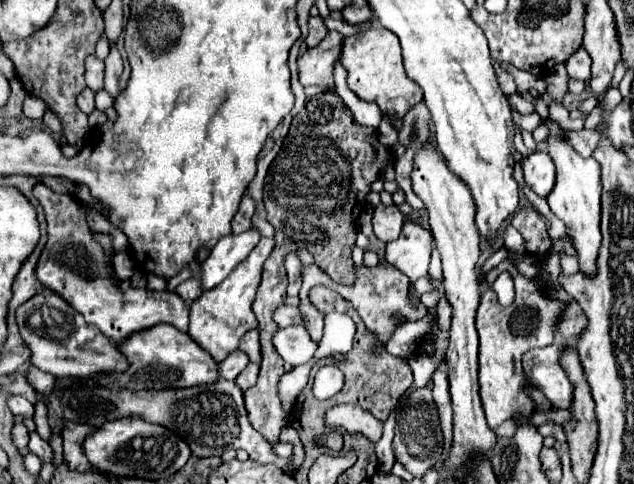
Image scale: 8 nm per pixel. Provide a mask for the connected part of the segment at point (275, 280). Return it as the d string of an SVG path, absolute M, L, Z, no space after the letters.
M323 92L307 100L299 118L295 116L291 128L283 140L281 152L271 162L263 200L267 220L275 228L275 248L263 264L263 280L255 296L255 316L259 320L261 342L261 372L253 388L245 392L245 408L249 412L251 426L261 432L271 444L279 442L279 432L287 424L287 414L281 408L277 396L277 382L283 376L283 360L277 356L271 336L277 330L273 312L283 304L283 262L287 254L307 248L315 256L315 262L339 284L353 284L355 266L351 260L351 248L357 234L357 218L365 208L367 194L379 172L391 164L391 152L377 156L375 130L357 124L335 92Z

